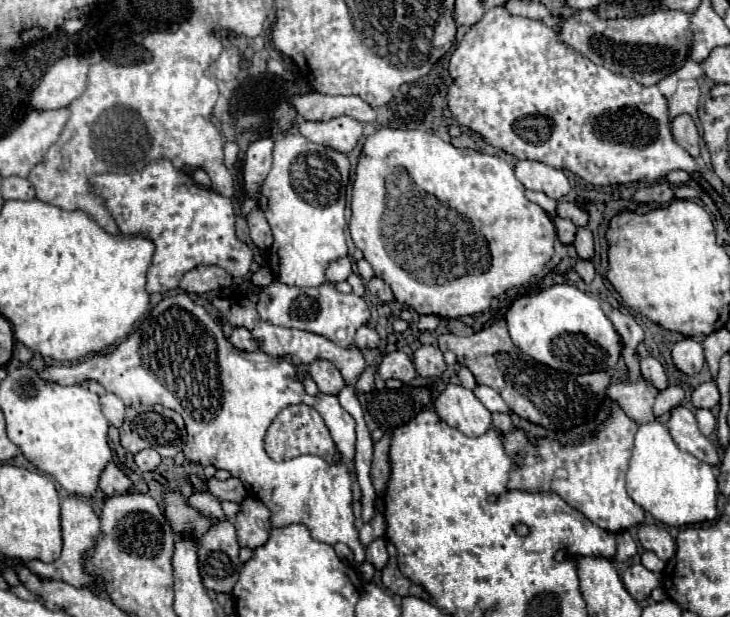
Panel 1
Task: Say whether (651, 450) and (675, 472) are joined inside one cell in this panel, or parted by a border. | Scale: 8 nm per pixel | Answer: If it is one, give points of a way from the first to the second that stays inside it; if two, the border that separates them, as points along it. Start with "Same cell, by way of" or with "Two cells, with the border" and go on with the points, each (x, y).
Same cell, by way of (663, 459)

